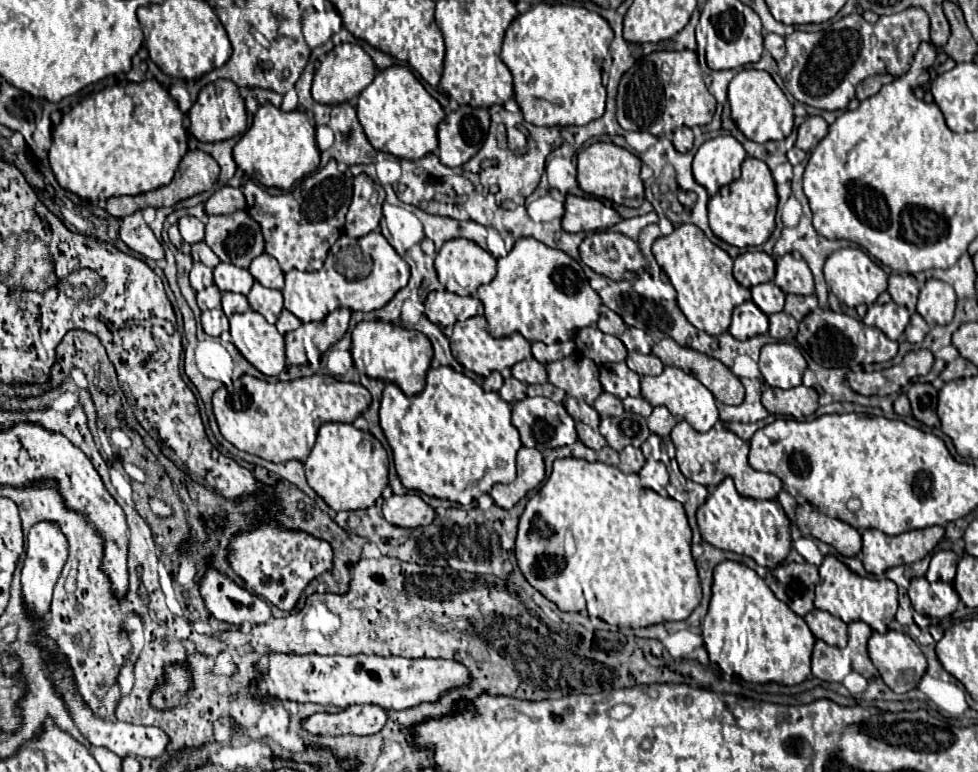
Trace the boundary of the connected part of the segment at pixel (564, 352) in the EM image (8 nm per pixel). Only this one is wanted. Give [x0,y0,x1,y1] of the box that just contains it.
[531,340,576,365]

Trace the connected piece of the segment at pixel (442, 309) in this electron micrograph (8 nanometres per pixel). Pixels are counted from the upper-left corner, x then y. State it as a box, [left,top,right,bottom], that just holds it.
[425,291,483,333]

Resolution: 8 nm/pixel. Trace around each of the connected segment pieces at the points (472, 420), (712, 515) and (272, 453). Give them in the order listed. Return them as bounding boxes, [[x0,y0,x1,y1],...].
[[379,367,521,505],[697,479,791,569],[213,375,371,461]]

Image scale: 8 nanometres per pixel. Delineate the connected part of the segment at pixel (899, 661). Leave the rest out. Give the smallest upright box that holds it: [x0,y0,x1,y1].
[867,631,927,693]

